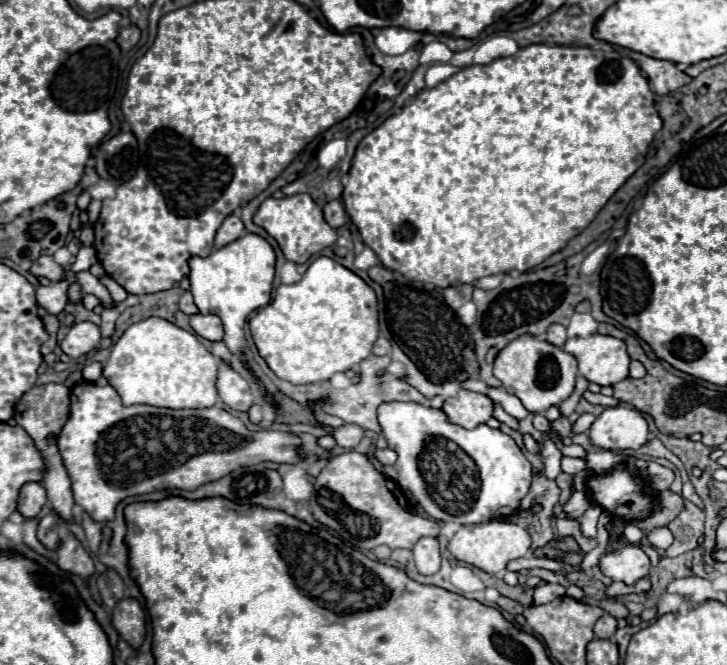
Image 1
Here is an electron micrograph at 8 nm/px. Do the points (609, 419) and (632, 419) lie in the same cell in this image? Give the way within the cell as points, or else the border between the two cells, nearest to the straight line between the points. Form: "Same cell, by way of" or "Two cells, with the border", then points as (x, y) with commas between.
Same cell, by way of (620, 418)

